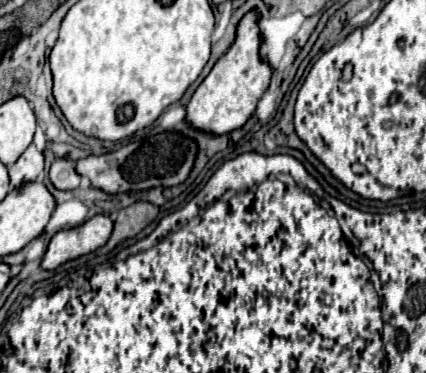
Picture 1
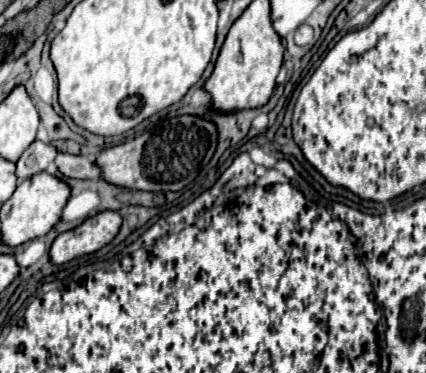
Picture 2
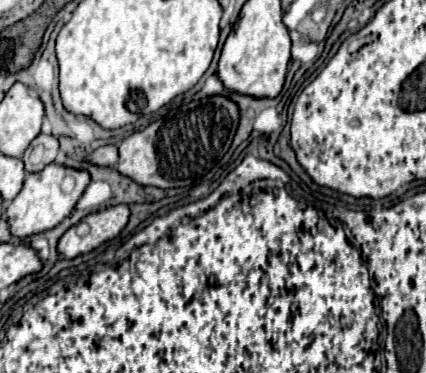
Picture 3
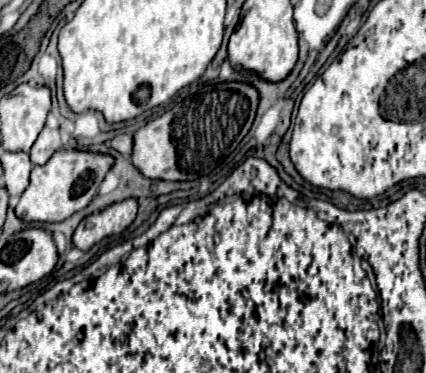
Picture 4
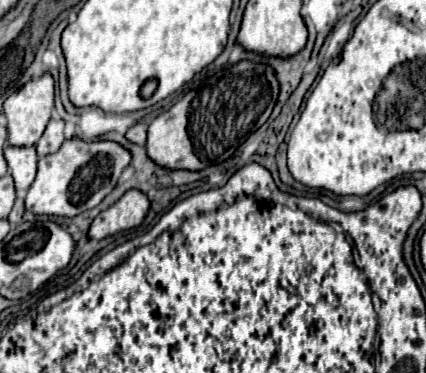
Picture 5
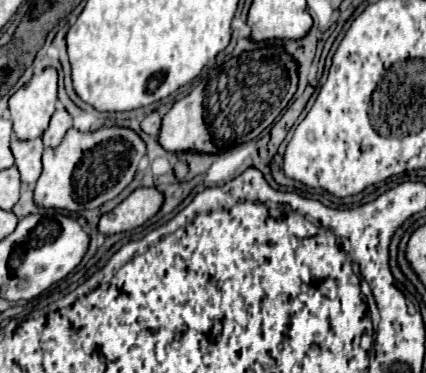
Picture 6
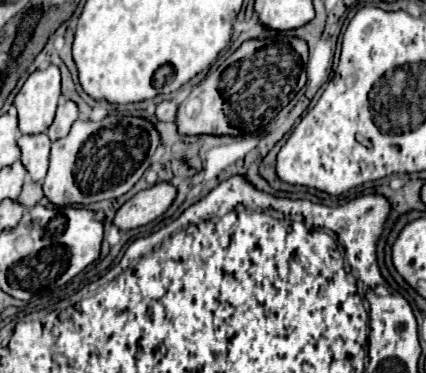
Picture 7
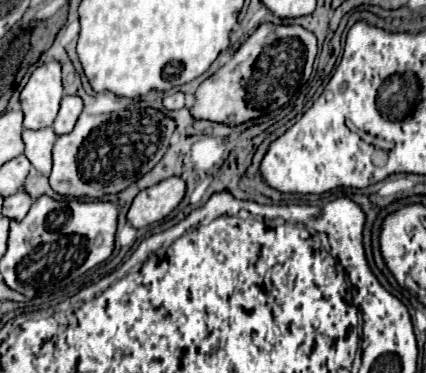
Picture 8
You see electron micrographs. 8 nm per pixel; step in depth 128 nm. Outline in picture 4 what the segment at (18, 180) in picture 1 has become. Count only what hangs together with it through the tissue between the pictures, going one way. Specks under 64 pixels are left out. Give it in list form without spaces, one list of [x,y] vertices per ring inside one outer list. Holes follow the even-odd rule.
[[[44,128],[38,136],[38,140],[34,142],[32,150],[30,150],[30,160],[34,164],[46,164],[48,158],[62,148],[62,140],[60,140],[60,132],[52,130],[52,128]]]

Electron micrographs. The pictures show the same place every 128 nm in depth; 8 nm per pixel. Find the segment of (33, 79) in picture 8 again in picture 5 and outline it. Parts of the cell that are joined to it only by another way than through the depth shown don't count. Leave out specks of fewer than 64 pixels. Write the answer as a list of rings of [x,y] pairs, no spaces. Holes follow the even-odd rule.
[[[50,72],[26,82],[4,102],[8,140],[12,146],[32,146],[40,140],[54,108],[54,78]]]

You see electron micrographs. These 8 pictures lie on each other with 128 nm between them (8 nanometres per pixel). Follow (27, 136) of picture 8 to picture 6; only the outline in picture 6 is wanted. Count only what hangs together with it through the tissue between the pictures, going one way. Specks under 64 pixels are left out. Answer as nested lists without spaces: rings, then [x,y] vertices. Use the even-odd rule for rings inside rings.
[[[12,138],[10,148],[16,158],[16,166],[22,174],[22,182],[34,188],[42,172],[42,152],[44,152],[42,138],[34,138],[34,140],[14,140]]]

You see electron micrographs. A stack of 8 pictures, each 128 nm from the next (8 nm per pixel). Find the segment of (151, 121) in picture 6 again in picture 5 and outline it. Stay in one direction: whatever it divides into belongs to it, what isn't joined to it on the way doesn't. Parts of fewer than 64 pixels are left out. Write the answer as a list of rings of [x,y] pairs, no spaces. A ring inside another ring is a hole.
[[[144,122],[134,124],[134,126],[126,132],[126,138],[132,140],[132,142],[136,142],[136,144],[144,144],[144,142],[146,142],[146,136],[148,136],[148,124],[144,124]]]

